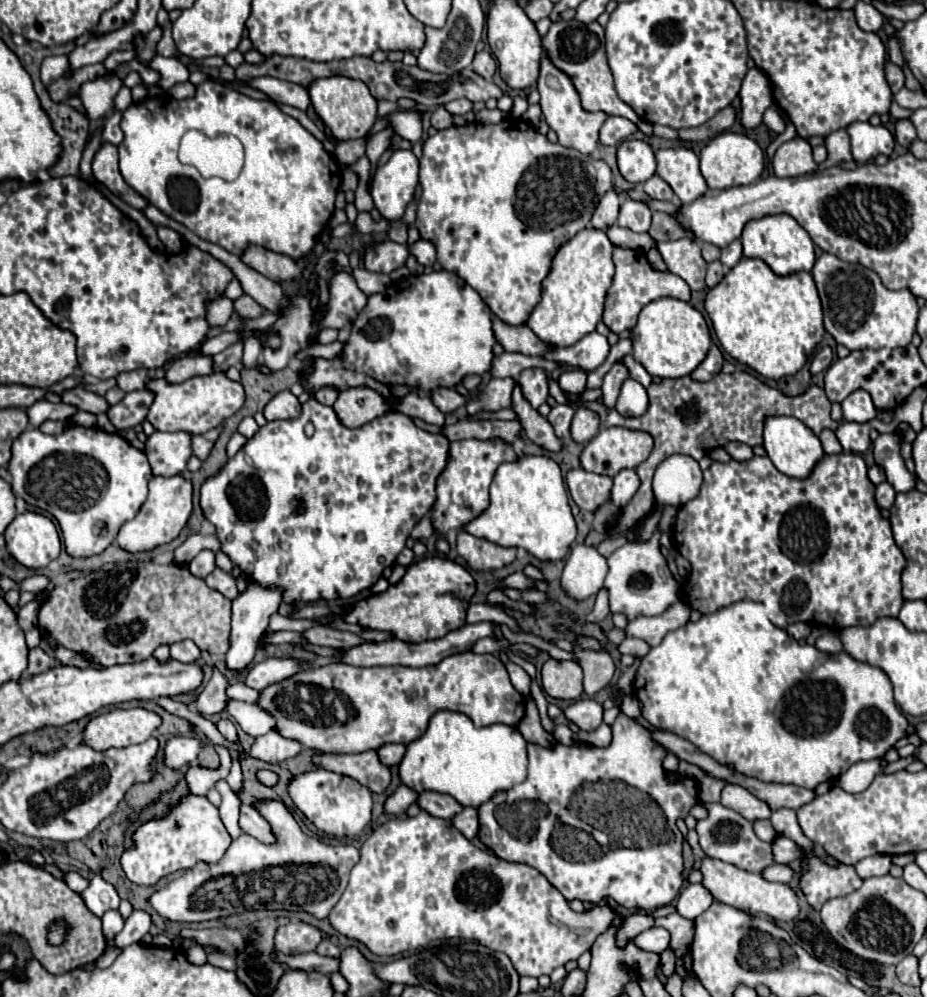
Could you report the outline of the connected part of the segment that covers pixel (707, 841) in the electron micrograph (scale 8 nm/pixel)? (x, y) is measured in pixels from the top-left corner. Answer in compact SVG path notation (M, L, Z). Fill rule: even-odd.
M700 800L700 804L706 808L708 816L702 820L696 820L696 832L700 838L700 846L708 856L718 858L718 860L728 862L728 864L734 864L734 866L744 868L748 872L756 872L756 874L760 874L764 868L774 864L772 846L768 842L762 842L754 834L750 820L742 818L738 812L726 808L718 802L702 802Z

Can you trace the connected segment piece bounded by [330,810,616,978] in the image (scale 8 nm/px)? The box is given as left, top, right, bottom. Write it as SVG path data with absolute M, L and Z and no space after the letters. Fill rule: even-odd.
M420 812L414 818L388 820L362 844L360 860L350 872L350 882L330 912L332 926L362 944L378 956L394 956L406 950L424 948L432 940L466 938L478 940L482 946L504 952L520 976L542 976L568 960L578 960L584 950L590 950L594 940L606 932L616 914L610 906L594 906L578 914L550 886L550 882L526 864L506 862L466 840L452 822Z

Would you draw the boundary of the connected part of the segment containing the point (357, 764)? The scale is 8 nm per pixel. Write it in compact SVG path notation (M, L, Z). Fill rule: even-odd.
M368 750L366 754L354 754L354 756L340 756L340 754L317 754L313 757L316 766L342 774L352 776L362 786L366 786L370 792L382 794L392 780L390 768L384 766L378 758L376 750Z

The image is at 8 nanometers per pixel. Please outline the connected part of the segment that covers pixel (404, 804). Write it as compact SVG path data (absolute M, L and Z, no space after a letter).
M402 784L402 786L398 786L396 792L386 800L384 810L386 810L388 814L402 814L402 812L406 812L408 806L414 804L416 800L418 800L418 792L414 792L412 788L408 788L408 786Z

